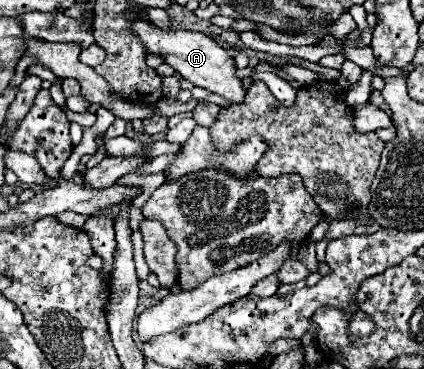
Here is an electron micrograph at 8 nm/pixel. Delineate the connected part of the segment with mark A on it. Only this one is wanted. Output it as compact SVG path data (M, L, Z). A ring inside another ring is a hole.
M132 20L130 28L136 32L136 36L140 38L140 42L144 44L148 54L156 54L164 60L164 64L172 66L184 80L190 80L194 86L202 86L208 88L214 94L220 94L222 98L226 98L228 102L242 102L244 100L244 88L240 78L236 78L234 70L234 60L232 56L228 56L228 52L218 46L210 36L202 34L202 32L192 32L192 30L184 30L184 28L158 28L156 24L148 22L148 20Z

